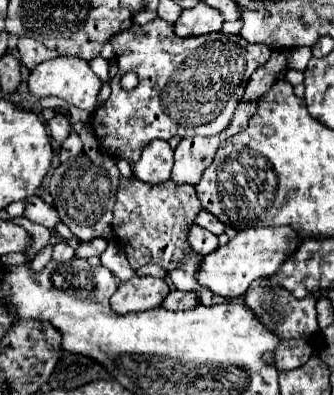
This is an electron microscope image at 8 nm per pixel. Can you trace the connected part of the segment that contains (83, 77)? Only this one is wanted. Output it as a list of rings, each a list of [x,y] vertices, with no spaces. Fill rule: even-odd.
[[[58,56],[54,60],[42,62],[40,66],[36,66],[30,72],[30,78],[28,78],[28,90],[34,98],[58,96],[64,102],[68,102],[70,106],[76,106],[76,108],[88,110],[88,112],[92,112],[96,106],[96,96],[98,96],[100,86],[102,86],[102,80],[90,70],[88,62],[80,60],[80,58],[72,58],[72,56]]]

